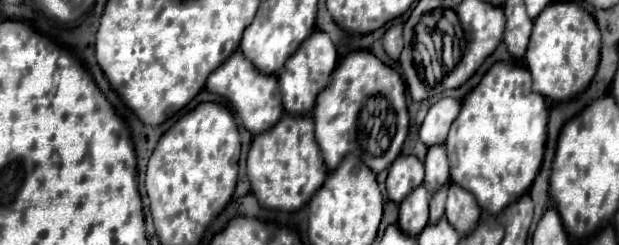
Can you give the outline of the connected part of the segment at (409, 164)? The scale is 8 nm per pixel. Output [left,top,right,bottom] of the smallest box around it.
[388,155,424,203]

